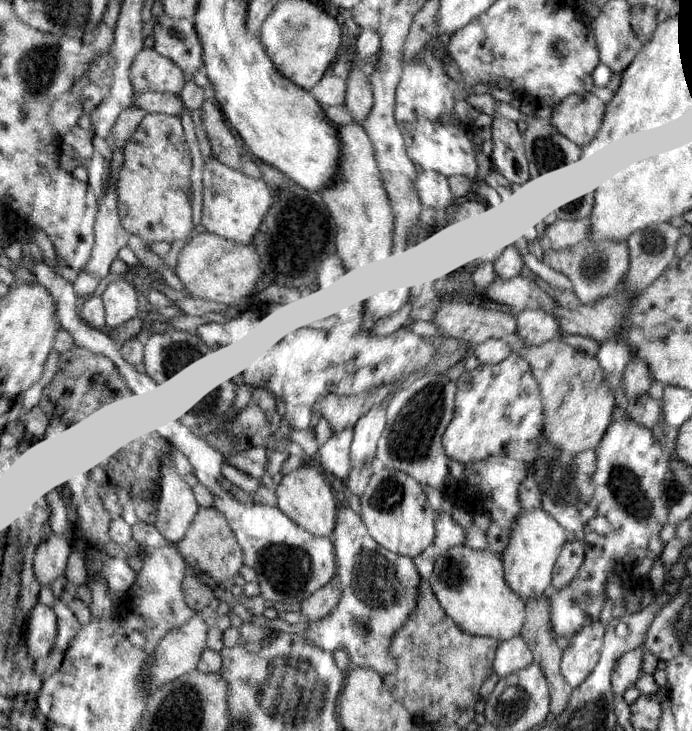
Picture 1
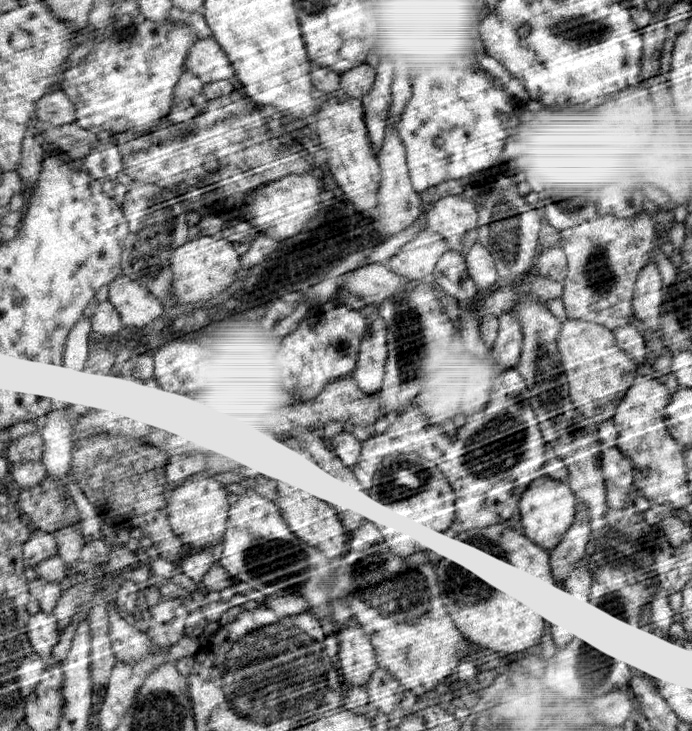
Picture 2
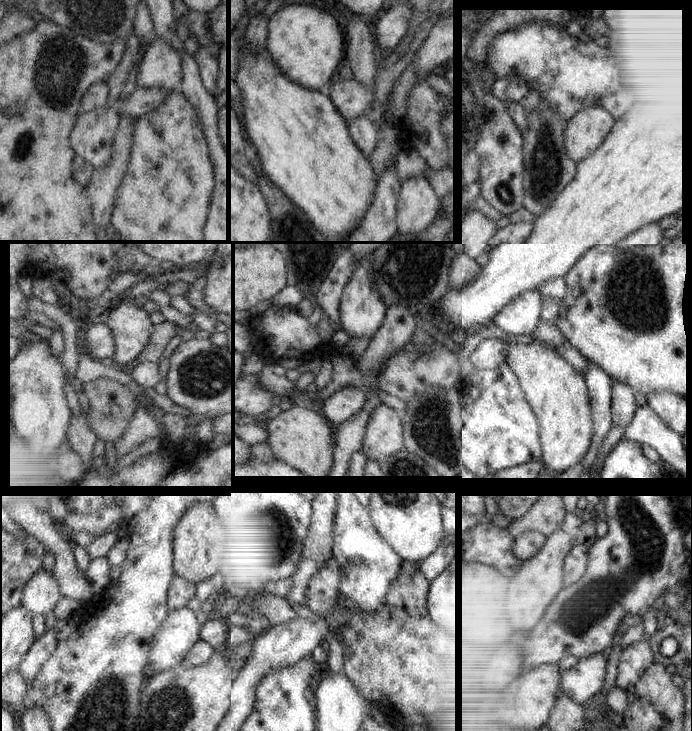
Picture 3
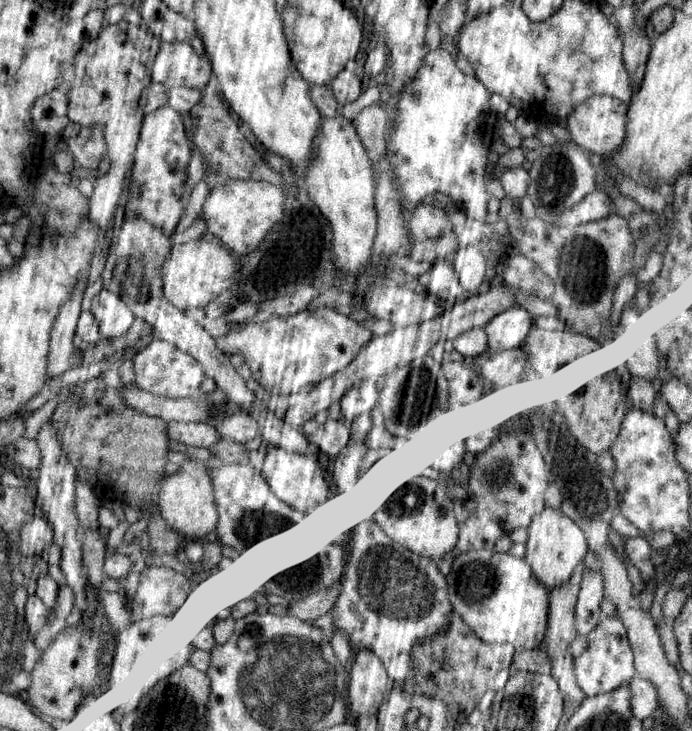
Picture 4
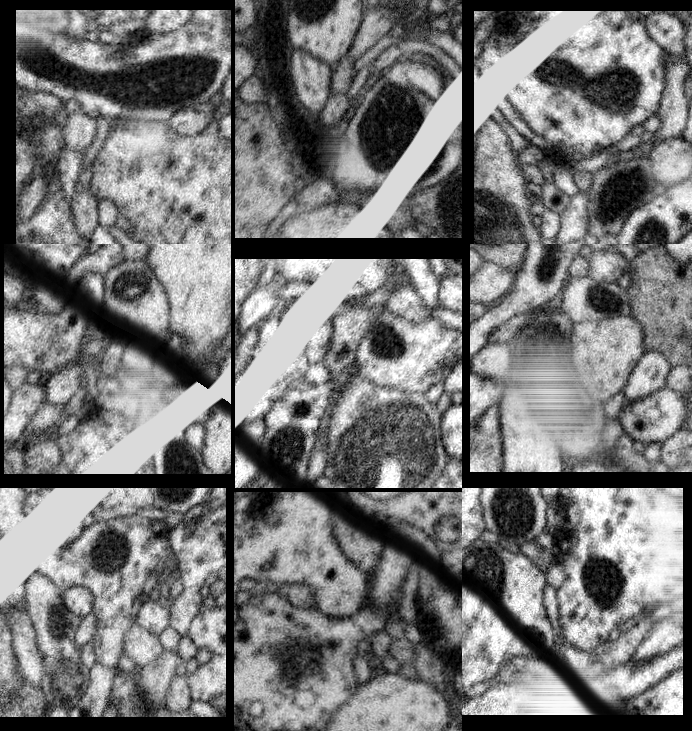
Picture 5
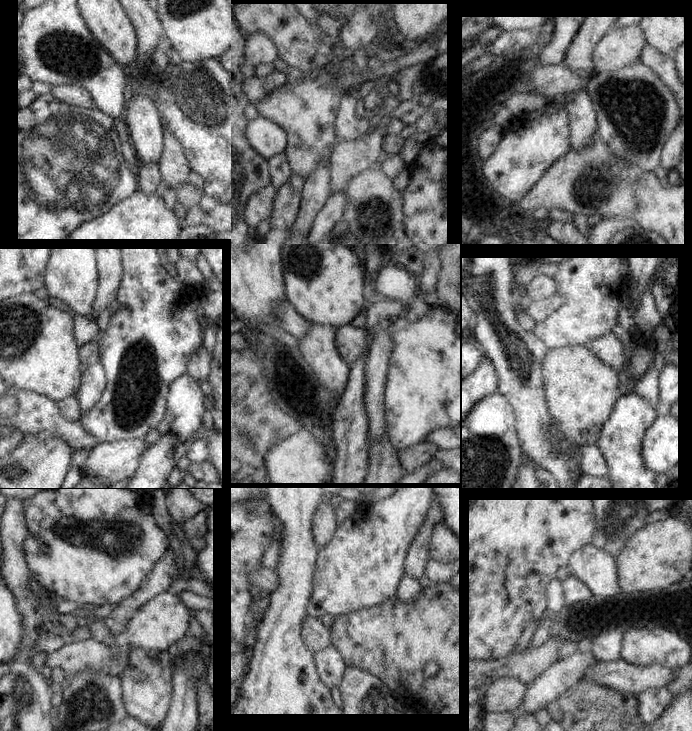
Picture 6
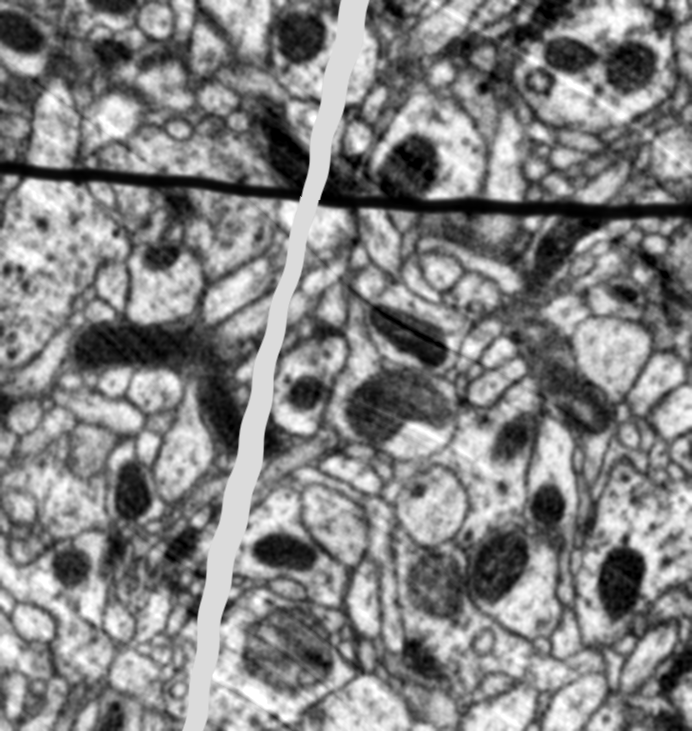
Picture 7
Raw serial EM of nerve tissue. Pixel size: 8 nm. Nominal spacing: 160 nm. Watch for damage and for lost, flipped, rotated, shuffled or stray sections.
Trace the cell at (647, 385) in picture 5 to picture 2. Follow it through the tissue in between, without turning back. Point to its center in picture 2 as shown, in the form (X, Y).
(660, 473)

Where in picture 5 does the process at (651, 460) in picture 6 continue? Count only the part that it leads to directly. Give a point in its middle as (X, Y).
(657, 417)

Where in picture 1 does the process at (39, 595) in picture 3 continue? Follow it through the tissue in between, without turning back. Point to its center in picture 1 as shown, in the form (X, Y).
(52, 559)

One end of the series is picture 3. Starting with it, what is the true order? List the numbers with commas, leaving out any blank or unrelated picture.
3, 1, 4, 2, 6, 7, 5

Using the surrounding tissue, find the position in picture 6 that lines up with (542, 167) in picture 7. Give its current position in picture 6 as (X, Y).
(54, 623)

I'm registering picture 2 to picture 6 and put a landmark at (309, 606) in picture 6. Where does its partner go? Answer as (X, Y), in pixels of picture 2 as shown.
(87, 124)

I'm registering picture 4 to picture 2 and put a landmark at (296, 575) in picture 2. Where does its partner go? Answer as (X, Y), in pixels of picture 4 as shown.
(310, 578)

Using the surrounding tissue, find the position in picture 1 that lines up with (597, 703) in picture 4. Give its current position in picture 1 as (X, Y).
(577, 690)

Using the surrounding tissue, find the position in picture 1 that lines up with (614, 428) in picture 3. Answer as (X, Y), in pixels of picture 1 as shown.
(619, 426)

